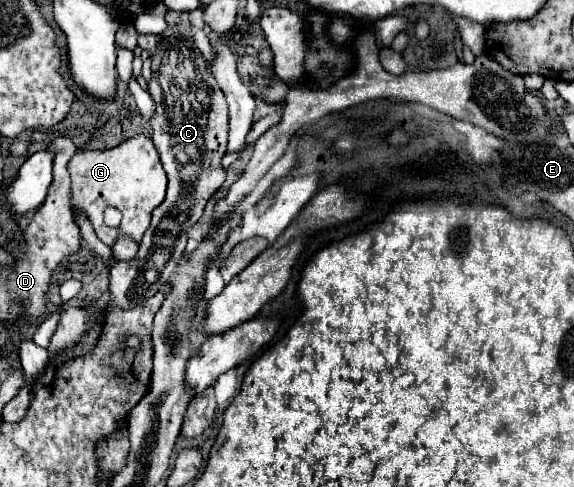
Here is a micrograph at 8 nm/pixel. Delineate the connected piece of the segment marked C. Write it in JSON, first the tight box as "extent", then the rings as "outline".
{"extent":[76,23,228,307],"outline":[[[188,23],[166,27],[162,35],[164,41],[152,57],[152,81],[148,83],[148,91],[156,101],[152,141],[168,175],[166,199],[154,209],[150,227],[140,241],[136,257],[126,263],[114,259],[112,249],[94,235],[94,229],[86,219],[76,219],[80,235],[90,251],[108,263],[110,307],[138,307],[152,295],[152,289],[160,289],[170,279],[170,273],[186,247],[186,227],[194,225],[202,217],[204,205],[224,183],[224,169],[220,167],[228,141],[228,103],[224,93],[212,71],[206,67],[202,53],[194,47],[194,35]]]}

